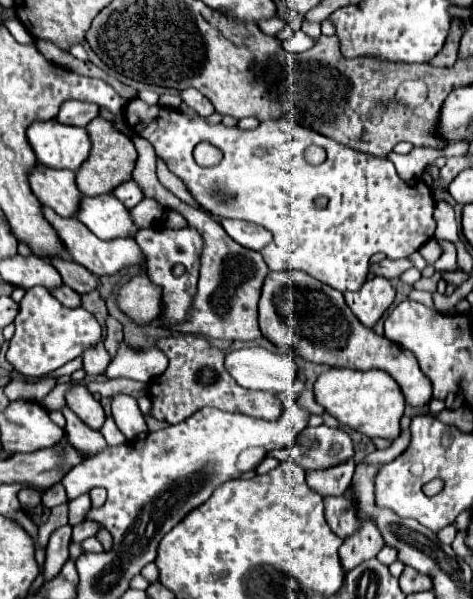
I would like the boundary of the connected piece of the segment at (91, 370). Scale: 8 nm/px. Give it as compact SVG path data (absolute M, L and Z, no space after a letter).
M103 342L95 344L95 348L87 348L87 352L83 352L81 358L83 358L83 368L87 370L87 376L101 374L107 368L107 364L111 362L111 356L103 348Z

